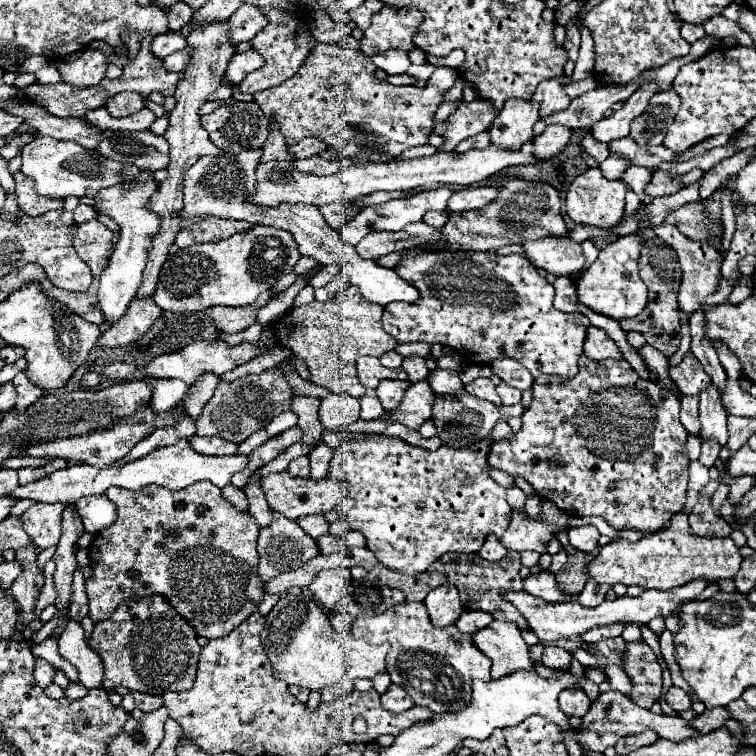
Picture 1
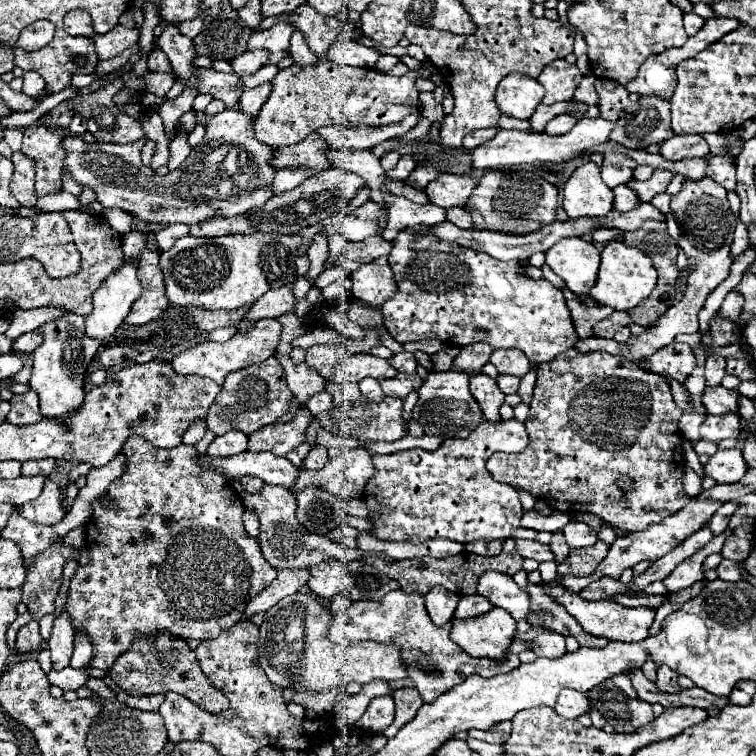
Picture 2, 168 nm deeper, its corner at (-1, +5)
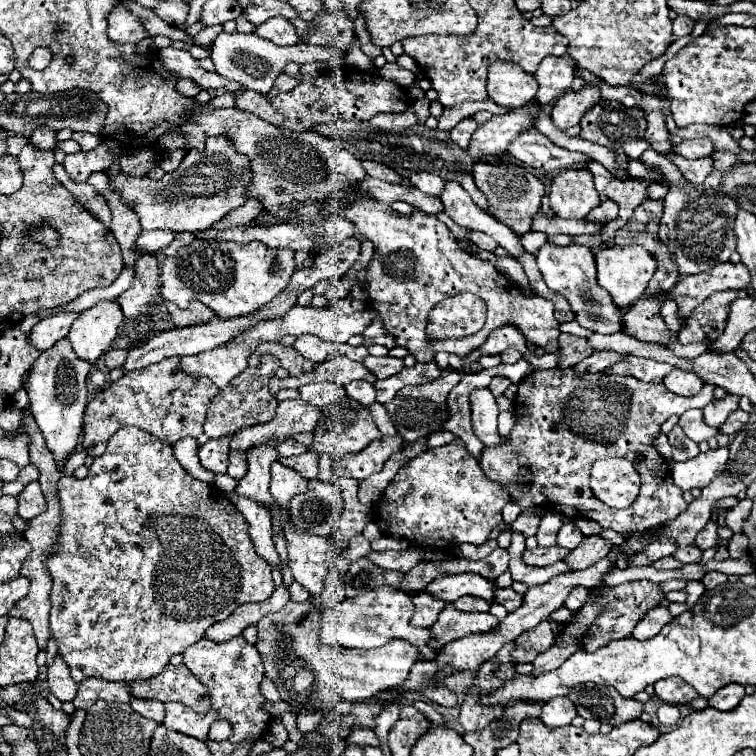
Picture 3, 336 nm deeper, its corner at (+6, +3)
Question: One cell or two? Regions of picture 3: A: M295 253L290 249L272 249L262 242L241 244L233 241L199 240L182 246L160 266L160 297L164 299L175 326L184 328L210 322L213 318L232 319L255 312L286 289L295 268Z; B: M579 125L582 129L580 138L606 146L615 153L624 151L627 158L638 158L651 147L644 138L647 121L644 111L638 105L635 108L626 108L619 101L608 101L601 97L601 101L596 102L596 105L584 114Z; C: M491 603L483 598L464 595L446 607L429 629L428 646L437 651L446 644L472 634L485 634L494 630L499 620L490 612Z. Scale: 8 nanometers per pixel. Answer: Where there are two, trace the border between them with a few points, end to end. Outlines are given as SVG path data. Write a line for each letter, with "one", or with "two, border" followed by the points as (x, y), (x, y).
A: two, border (165, 301), (185, 308), (193, 300), (197, 300), (204, 303), (217, 316)
B: one
C: two, border (453, 603), (461, 611), (487, 612)

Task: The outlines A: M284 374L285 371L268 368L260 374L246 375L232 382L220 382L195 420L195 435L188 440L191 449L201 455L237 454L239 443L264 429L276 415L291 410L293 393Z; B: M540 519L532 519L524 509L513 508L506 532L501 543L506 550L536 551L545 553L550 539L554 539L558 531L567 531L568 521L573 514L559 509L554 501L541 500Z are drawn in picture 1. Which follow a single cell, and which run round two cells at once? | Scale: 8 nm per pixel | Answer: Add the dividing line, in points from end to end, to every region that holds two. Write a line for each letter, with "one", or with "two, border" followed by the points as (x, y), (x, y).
A: two, border (195, 434), (220, 436), (237, 444)
B: one

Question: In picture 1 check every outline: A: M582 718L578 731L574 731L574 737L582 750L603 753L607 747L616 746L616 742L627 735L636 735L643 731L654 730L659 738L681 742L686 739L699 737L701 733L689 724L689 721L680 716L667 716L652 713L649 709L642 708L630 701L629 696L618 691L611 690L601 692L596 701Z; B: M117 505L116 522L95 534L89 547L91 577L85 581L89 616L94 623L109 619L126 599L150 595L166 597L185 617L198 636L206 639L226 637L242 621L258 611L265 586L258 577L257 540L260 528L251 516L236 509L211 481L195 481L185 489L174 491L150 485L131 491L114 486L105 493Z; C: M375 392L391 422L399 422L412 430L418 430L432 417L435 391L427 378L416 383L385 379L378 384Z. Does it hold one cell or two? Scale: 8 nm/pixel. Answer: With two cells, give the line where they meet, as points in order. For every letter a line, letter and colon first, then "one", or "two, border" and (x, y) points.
A: one
B: one
C: two, border (411, 383), (405, 389), (401, 401), (396, 408), (386, 413)

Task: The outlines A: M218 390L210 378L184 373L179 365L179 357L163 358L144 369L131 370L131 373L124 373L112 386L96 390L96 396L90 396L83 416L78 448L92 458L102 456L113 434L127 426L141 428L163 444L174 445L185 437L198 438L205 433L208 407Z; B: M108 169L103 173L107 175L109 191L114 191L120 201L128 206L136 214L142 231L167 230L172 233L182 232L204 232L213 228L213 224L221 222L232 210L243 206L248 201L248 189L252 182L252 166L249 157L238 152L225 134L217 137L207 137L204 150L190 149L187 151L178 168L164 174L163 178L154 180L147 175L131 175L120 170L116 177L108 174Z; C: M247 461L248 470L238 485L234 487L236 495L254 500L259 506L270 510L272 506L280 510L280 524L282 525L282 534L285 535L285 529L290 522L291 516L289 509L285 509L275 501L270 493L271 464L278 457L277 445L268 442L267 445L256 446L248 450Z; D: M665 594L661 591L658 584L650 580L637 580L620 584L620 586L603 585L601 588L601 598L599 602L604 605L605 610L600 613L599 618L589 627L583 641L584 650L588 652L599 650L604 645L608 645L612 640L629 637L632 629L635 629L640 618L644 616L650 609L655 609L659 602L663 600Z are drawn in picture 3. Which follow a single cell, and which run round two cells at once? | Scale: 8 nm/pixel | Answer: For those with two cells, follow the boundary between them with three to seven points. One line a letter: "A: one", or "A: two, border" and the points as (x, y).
A: one
B: one
C: one
D: one

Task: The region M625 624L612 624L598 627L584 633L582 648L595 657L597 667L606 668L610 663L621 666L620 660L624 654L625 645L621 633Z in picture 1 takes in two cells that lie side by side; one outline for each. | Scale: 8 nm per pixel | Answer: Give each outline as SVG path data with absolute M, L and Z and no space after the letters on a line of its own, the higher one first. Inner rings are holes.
M612 624L591 629L589 632L584 633L582 640L586 643L593 644L602 640L617 638L621 636L624 626L625 624Z
M620 636L593 644L583 642L581 647L595 657L597 667L605 669L610 663L616 663L616 665L621 666L620 660L622 654L624 654L626 642L627 641L624 641L623 637Z

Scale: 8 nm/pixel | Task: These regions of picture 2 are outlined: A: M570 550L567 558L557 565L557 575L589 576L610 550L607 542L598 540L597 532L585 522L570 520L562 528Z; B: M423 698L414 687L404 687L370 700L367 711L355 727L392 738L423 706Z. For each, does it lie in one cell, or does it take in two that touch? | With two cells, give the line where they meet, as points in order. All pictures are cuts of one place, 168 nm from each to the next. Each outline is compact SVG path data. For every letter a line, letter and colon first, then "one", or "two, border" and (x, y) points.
A: two, border (598, 541), (591, 545), (570, 549)
B: two, border (391, 692), (395, 706), (394, 717), (383, 732)

